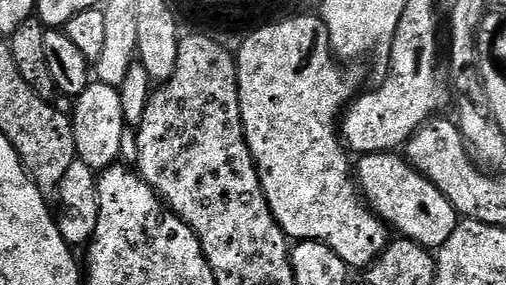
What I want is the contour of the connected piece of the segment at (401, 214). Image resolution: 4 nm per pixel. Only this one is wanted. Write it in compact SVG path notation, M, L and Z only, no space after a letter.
M379 153L363 154L359 165L356 165L356 177L360 182L361 190L369 198L371 206L377 211L380 219L384 220L393 230L401 233L407 240L411 240L427 249L440 249L452 237L452 233L458 228L460 214L433 180L423 175L416 166L411 165L401 154Z

